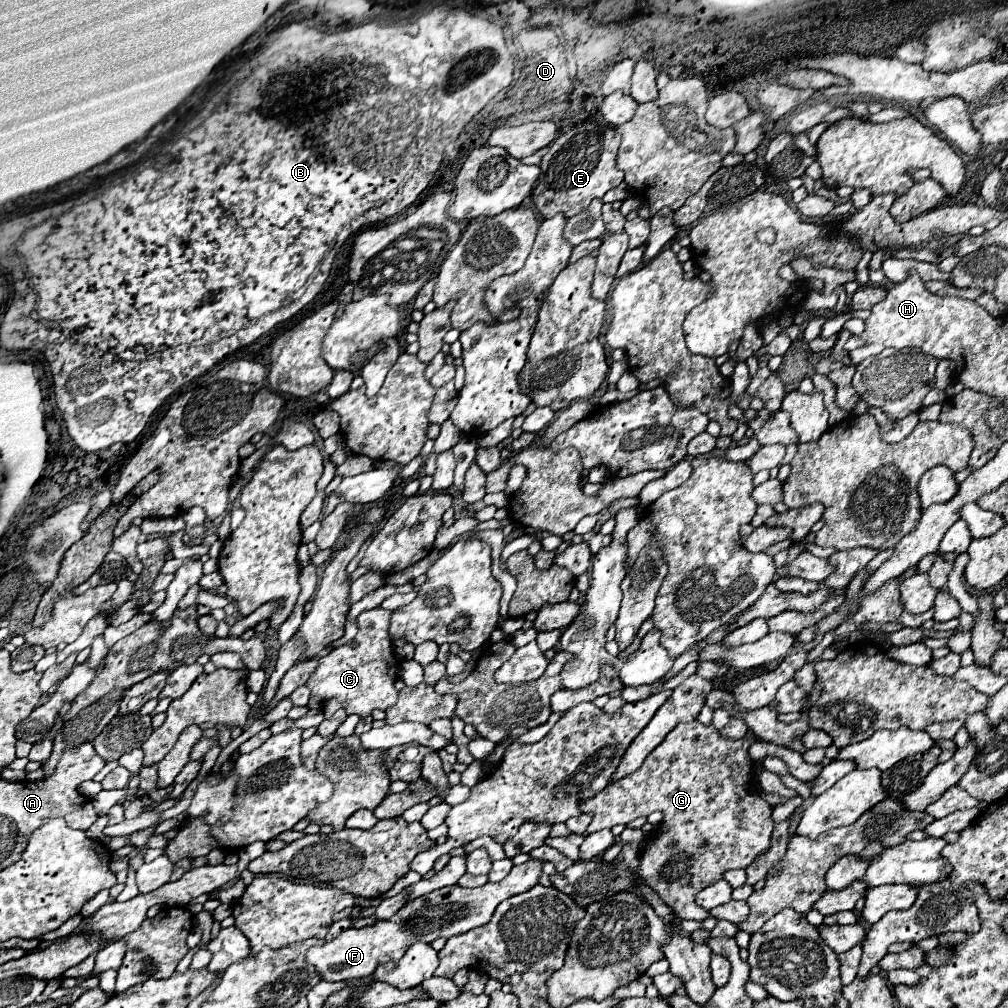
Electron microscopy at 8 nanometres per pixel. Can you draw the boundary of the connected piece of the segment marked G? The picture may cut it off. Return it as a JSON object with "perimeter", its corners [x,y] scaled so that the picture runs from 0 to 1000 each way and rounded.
{"perimeter":[[[691,713],[684,717],[674,717],[660,731],[660,735],[642,749],[642,753],[632,765],[610,773],[598,785],[594,785],[594,789],[588,789],[586,793],[582,793],[582,797],[576,797],[578,807],[588,809],[582,826],[590,826],[598,820],[610,820],[614,816],[628,814],[648,805],[656,805],[660,809],[656,818],[652,818],[648,826],[648,838],[644,838],[636,846],[634,870],[670,904],[674,912],[703,912],[703,904],[699,904],[697,900],[689,900],[691,886],[701,878],[713,874],[719,864],[739,862],[753,846],[763,842],[763,830],[769,816],[765,813],[765,799],[759,797],[753,789],[747,789],[749,775],[743,741],[749,735],[749,731],[737,731],[731,735],[721,733],[713,729],[713,723],[709,719],[697,719]]]}

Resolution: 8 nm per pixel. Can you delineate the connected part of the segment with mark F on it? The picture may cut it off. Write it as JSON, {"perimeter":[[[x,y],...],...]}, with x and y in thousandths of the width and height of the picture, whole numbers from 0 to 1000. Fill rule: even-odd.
{"perimeter":[[[525,852],[519,858],[511,858],[507,866],[495,874],[495,876],[481,876],[475,882],[459,882],[455,878],[439,880],[436,884],[430,884],[428,888],[420,888],[416,892],[406,894],[400,902],[396,902],[388,912],[372,914],[358,922],[342,922],[336,930],[320,936],[318,939],[309,939],[305,943],[305,955],[313,959],[318,971],[322,973],[348,973],[370,967],[372,959],[382,953],[392,953],[402,947],[402,943],[412,934],[428,936],[436,930],[449,930],[457,928],[469,920],[485,916],[491,900],[501,894],[503,890],[515,888],[535,876],[535,870],[539,866],[539,856],[535,852]]]}

